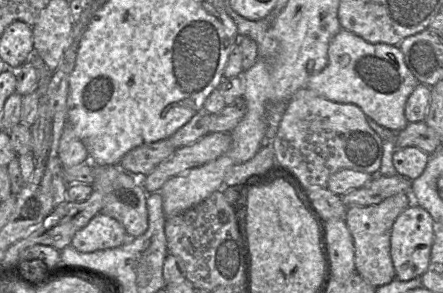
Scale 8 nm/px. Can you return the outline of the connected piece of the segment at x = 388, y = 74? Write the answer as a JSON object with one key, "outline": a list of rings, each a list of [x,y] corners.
{"outline":[[[341,29],[329,44],[326,67],[311,76],[306,87],[332,102],[355,104],[381,127],[400,132],[408,124],[404,113],[406,101],[418,83],[398,46],[371,44]]]}

